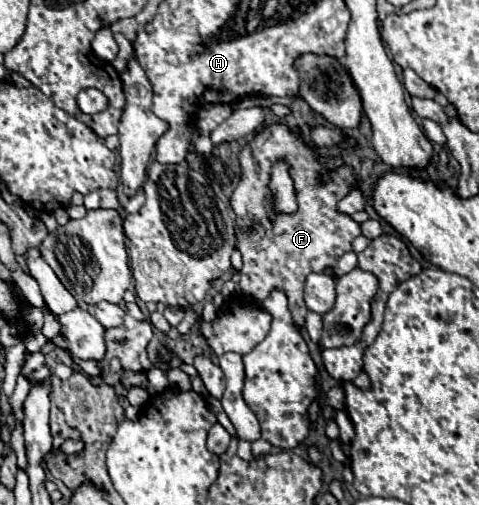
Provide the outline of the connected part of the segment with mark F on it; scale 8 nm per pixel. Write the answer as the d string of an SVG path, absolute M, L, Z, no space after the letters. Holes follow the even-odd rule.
M281 122L257 130L255 138L237 156L241 164L241 180L233 190L229 204L235 212L237 250L243 256L243 268L239 272L241 290L251 300L265 300L273 290L285 292L293 324L301 328L307 314L307 306L303 302L303 284L307 274L321 274L325 268L333 268L337 260L351 250L353 238L361 234L359 222L337 210L339 200L353 190L353 168L339 166L325 174L321 160L317 158L317 148L307 144L299 130ZM279 160L287 162L295 184L297 212L293 214L277 214L271 208L273 194L269 190L269 176L273 164Z

